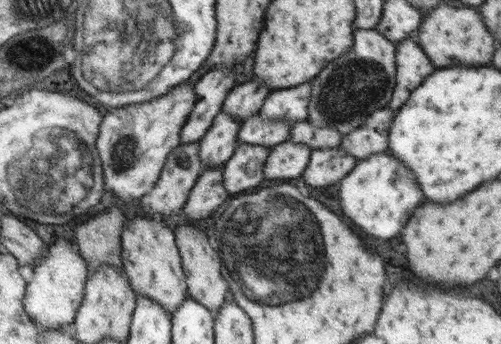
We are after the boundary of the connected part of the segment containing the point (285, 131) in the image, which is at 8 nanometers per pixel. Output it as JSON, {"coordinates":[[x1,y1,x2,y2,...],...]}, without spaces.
{"coordinates":[[260,113,248,116,240,127,237,138,239,144,258,144,273,148,290,139,293,123,287,120,262,119]]}

